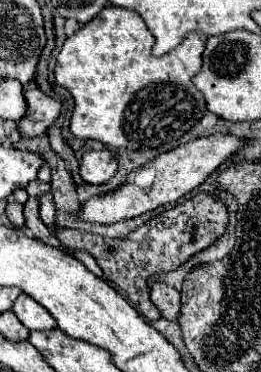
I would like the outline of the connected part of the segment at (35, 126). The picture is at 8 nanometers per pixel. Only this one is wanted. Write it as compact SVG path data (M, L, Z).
M38 87L26 89L24 97L28 101L28 113L18 123L20 133L24 133L28 137L36 137L36 135L46 133L48 127L58 119L62 103L48 97L46 93L42 93Z

